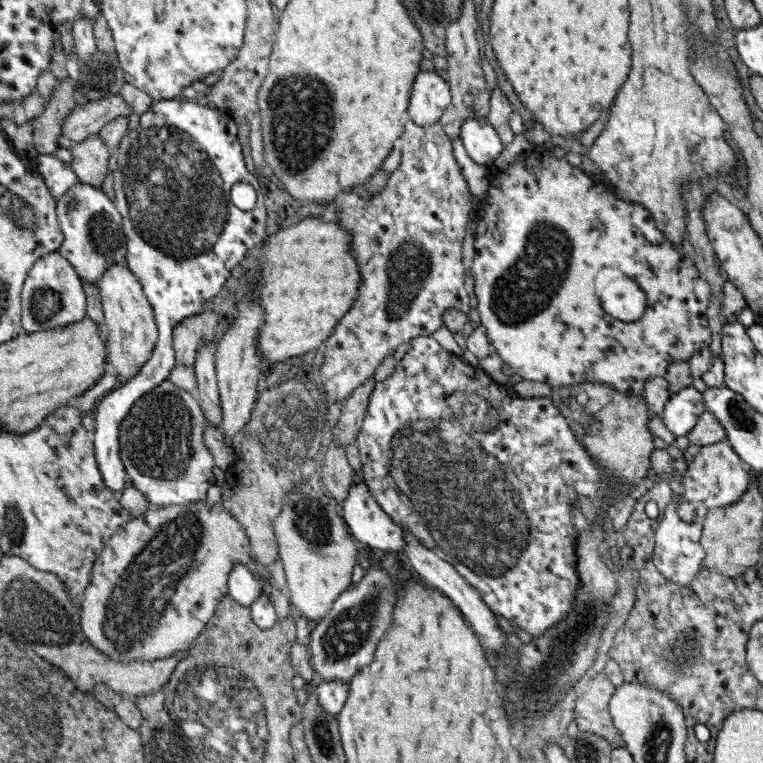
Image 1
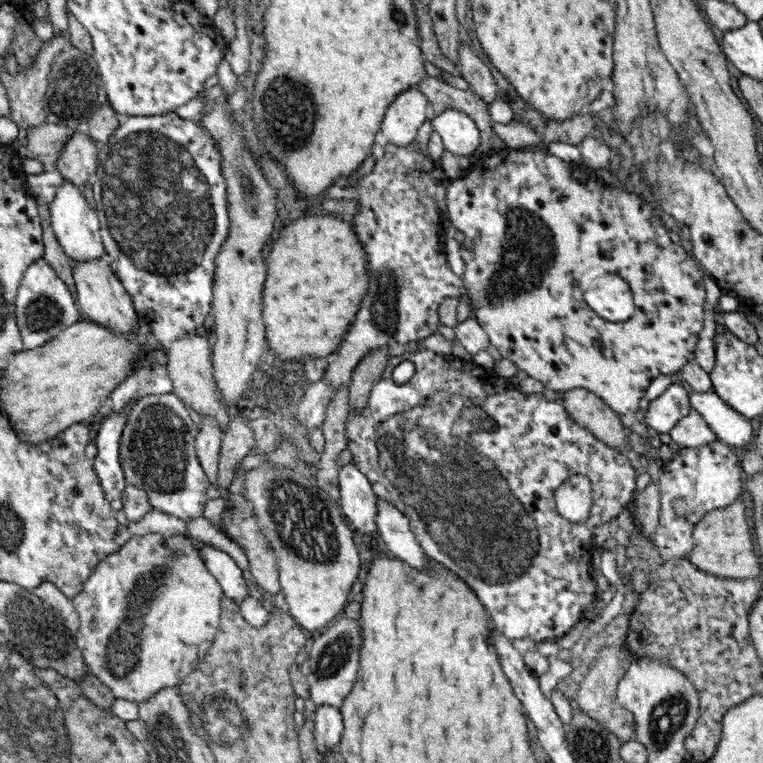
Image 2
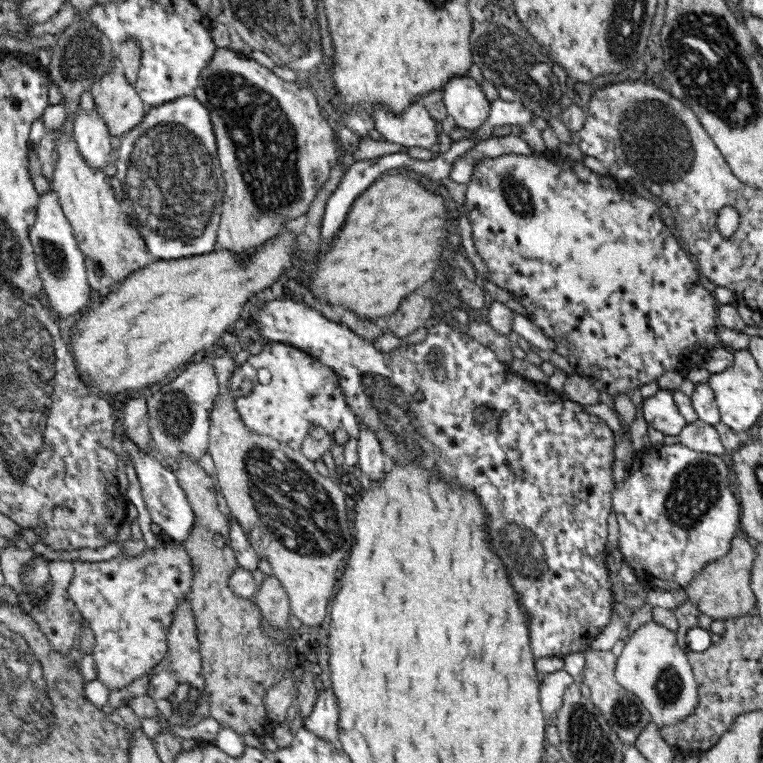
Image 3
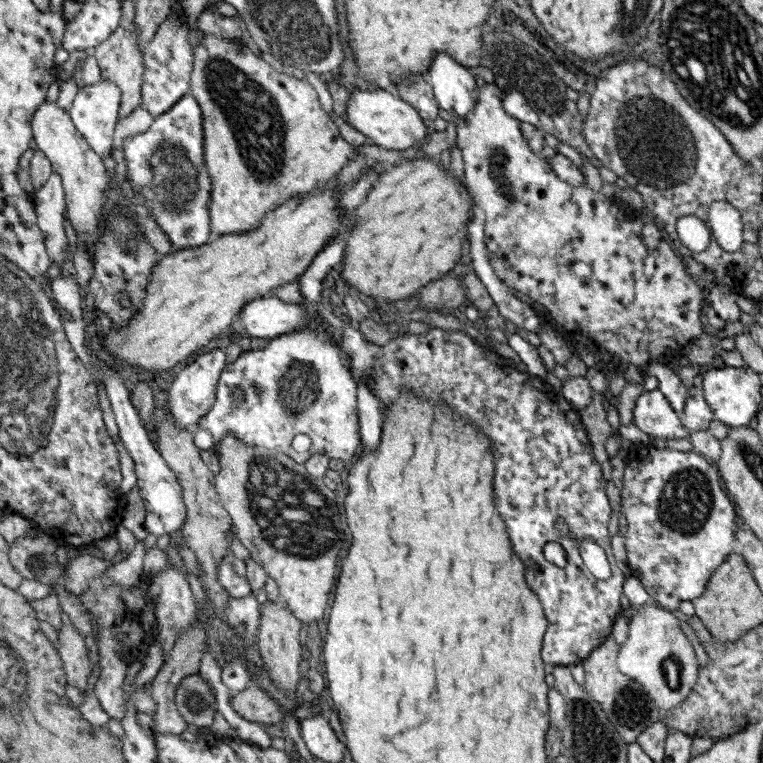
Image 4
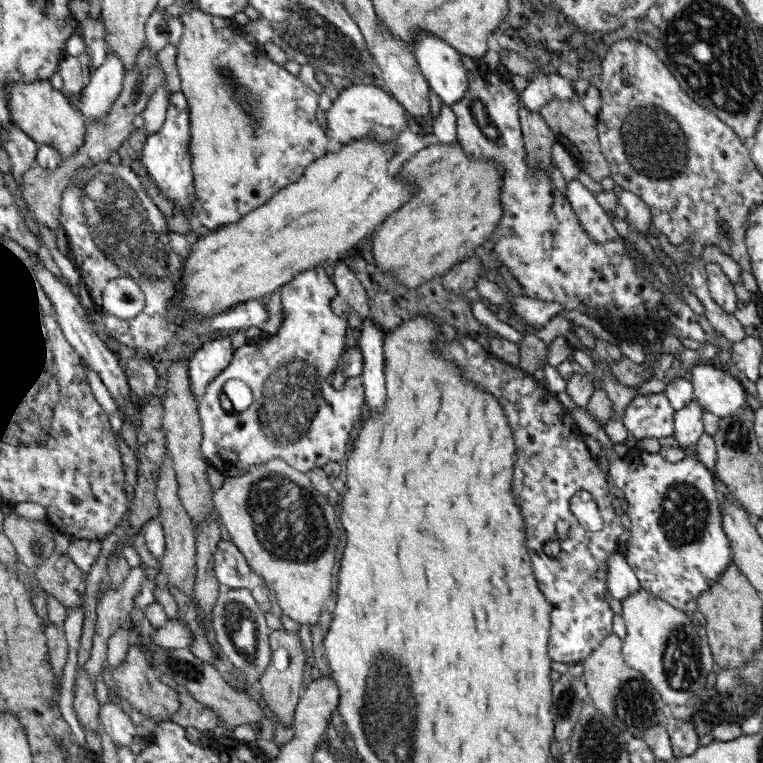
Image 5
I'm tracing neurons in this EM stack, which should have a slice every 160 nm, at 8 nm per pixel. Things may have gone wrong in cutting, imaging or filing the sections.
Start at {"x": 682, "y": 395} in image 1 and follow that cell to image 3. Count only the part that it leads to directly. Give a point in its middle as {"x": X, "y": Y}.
{"x": 659, "y": 412}

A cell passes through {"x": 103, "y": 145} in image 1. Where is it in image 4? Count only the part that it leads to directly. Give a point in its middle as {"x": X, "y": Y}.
{"x": 121, "y": 59}

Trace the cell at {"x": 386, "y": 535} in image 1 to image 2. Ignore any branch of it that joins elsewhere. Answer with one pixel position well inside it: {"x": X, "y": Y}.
{"x": 357, "y": 500}

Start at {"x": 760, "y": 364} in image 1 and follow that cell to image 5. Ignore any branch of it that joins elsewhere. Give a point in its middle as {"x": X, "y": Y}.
{"x": 718, "y": 394}

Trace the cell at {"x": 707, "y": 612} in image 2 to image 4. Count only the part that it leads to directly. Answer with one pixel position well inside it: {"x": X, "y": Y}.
{"x": 743, "y": 681}

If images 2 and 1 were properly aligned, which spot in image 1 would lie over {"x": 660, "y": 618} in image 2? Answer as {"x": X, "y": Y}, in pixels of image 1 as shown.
{"x": 660, "y": 622}

